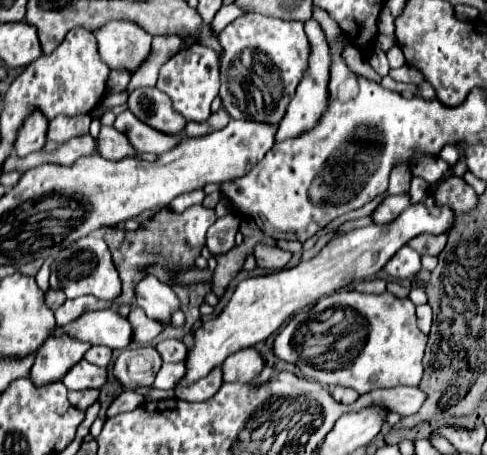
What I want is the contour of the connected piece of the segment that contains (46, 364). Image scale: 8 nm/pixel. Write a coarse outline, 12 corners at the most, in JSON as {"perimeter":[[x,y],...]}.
{"perimeter":[[50,336],[30,370],[36,386],[60,382],[90,346]]}

